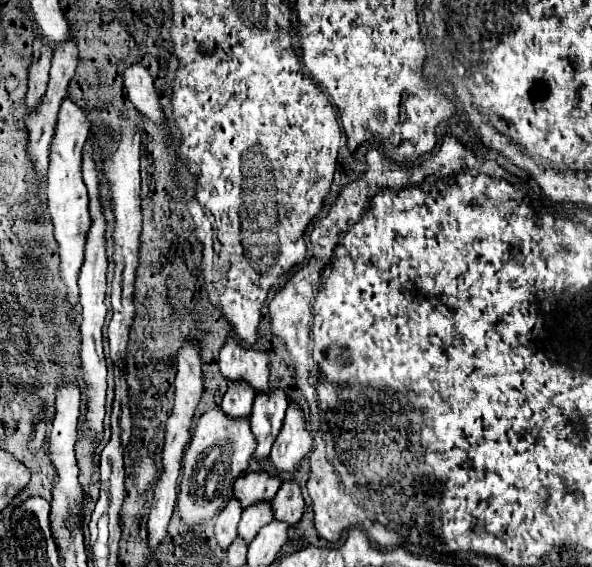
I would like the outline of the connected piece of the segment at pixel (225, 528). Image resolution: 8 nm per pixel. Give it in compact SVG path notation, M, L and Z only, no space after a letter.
M232 496L216 518L216 538L218 538L220 548L226 550L232 544L232 540L236 538L236 534L238 534L236 528L238 528L238 522L240 522L240 514L242 514L240 500L236 496Z

